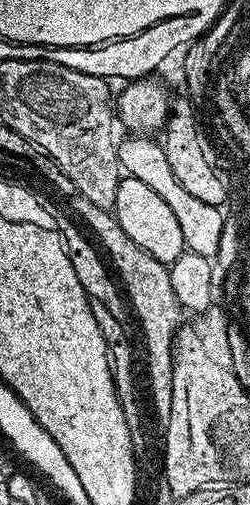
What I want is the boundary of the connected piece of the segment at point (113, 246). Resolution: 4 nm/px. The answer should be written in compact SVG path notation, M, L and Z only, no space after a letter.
M81 197L75 198L72 204L78 210L79 217L90 226L89 234L104 252L133 314L134 311L138 314L138 323L142 326L143 337L146 338L146 359L150 362L150 391L154 394L154 407L162 413L169 412L172 401L174 335L183 326L184 318L182 306L176 299L176 293L172 291L169 266L156 261L152 253L140 249L140 245L136 245L136 241L132 241L132 237L128 237L128 233L120 229L113 213L100 209L92 205L92 201Z

